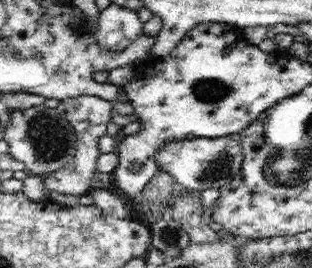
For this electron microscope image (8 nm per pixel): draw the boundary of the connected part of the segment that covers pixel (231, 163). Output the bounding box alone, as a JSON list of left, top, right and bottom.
[153,133,243,193]

